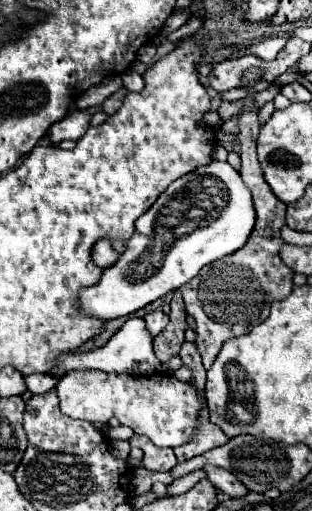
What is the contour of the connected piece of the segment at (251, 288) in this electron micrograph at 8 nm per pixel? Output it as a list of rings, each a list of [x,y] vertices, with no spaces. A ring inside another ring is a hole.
[[[244,110],[242,114],[238,114],[238,118],[240,118],[238,142],[240,142],[240,158],[242,158],[240,176],[254,196],[256,226],[250,234],[250,242],[246,242],[242,250],[226,258],[220,258],[218,262],[206,264],[206,268],[198,276],[194,276],[190,282],[178,288],[184,296],[186,312],[196,320],[196,334],[198,334],[196,346],[202,354],[202,362],[206,370],[212,366],[224,340],[250,334],[254,326],[262,324],[268,318],[270,304],[274,300],[286,298],[294,288],[292,284],[294,272],[278,256],[284,244],[284,240],[280,238],[280,228],[284,226],[286,204],[274,196],[270,186],[266,186],[262,168],[258,166],[258,158],[256,158],[256,138],[260,130],[258,112]]]

